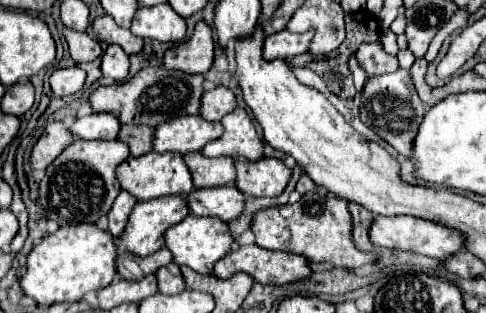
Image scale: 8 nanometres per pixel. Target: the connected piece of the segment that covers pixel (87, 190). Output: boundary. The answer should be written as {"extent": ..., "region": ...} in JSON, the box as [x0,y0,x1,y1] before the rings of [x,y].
{"extent":[39,139,129,225],"region":[[[75,139],[45,171],[39,183],[39,203],[47,213],[47,219],[59,225],[97,221],[107,215],[115,197],[121,193],[121,185],[115,177],[115,169],[129,157],[127,143],[119,139],[111,141],[85,141]]]}

